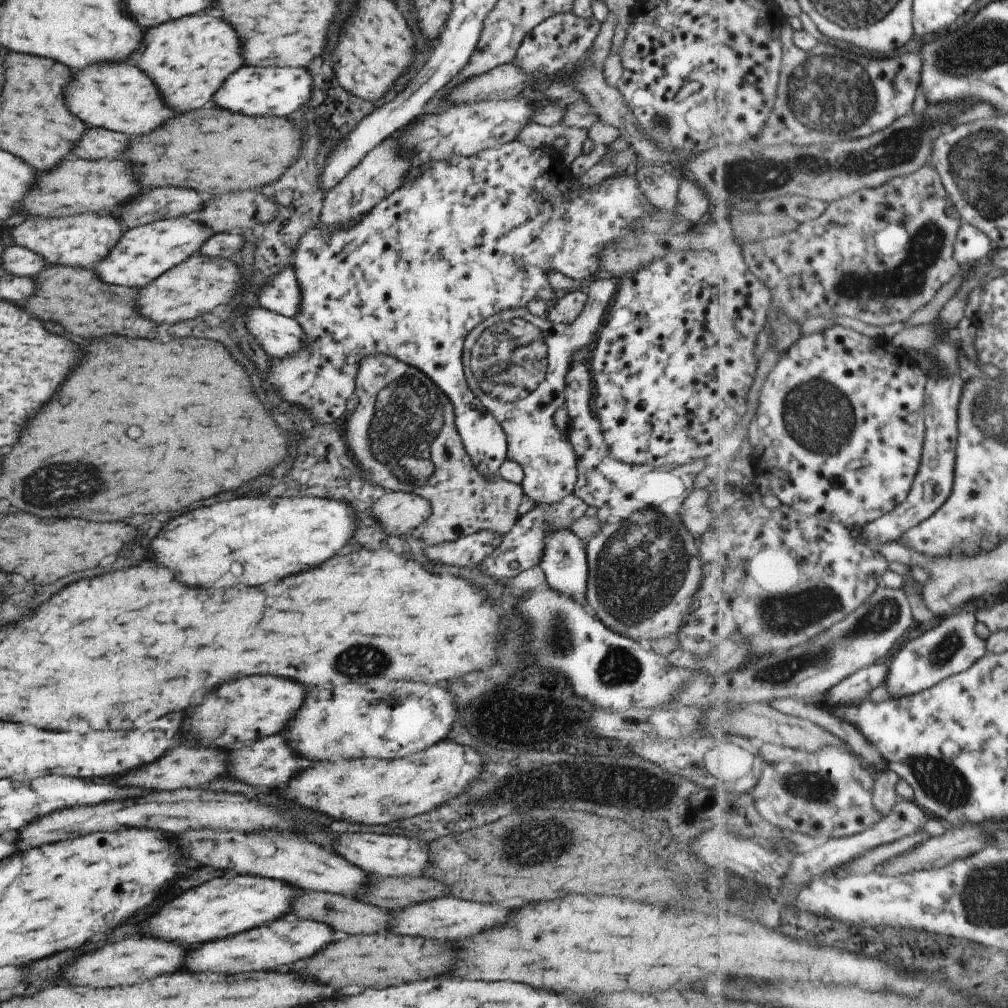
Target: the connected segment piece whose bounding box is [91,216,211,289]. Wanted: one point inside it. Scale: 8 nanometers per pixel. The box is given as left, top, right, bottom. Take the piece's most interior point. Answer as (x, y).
(142, 253)

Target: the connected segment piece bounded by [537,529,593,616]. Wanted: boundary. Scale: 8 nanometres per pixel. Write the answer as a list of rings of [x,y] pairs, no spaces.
[[[555,529],[544,540],[542,556],[539,557],[537,565],[543,571],[545,582],[549,587],[571,596],[585,607],[589,616],[593,616],[593,612],[589,610],[588,606],[585,606],[586,603],[584,602],[584,588],[588,573],[584,548],[585,543],[580,541],[569,529]]]

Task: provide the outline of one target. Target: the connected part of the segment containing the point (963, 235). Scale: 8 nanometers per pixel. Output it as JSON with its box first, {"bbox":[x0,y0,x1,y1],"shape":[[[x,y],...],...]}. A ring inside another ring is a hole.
{"bbox":[954,223,997,264],"shape":[[[963,223],[955,244],[954,256],[960,264],[976,264],[997,247],[985,232]]]}

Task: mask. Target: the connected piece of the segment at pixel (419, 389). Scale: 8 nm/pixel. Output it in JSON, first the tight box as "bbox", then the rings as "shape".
{"bbox":[343,355,524,545],"shape":[[[373,355],[362,358],[358,364],[356,377],[354,378],[354,393],[355,396],[357,396],[358,402],[349,418],[345,421],[345,426],[343,427],[345,428],[345,442],[347,442],[347,448],[351,450],[351,454],[353,454],[354,458],[357,458],[357,462],[361,464],[361,468],[364,468],[364,470],[367,470],[368,474],[371,474],[370,482],[376,489],[380,489],[380,491],[413,493],[429,503],[429,516],[417,527],[414,533],[419,540],[423,541],[425,545],[436,545],[441,542],[455,540],[460,536],[473,534],[477,531],[489,531],[501,537],[509,532],[509,529],[513,526],[513,523],[518,517],[517,507],[524,497],[520,485],[507,482],[499,477],[498,474],[482,477],[480,473],[474,469],[474,466],[471,464],[471,459],[467,456],[463,448],[458,432],[455,430],[452,404],[439,390],[439,387],[432,383],[431,379],[427,378],[419,369],[395,360],[393,357],[387,355]]]}

